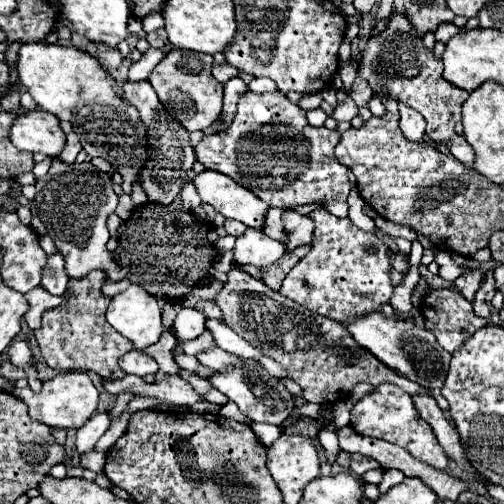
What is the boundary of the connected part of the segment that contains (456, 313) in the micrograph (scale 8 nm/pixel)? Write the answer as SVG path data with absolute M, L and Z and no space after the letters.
M430 289L424 295L420 309L424 325L448 353L488 323L486 319L474 315L472 305L456 289Z

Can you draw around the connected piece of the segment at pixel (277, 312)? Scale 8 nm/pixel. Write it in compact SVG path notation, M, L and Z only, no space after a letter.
M240 267L228 273L228 283L218 293L216 305L224 313L224 323L256 349L262 349L272 359L276 359L302 387L304 399L310 403L336 403L338 399L346 397L356 383L362 381L370 385L394 383L410 395L414 395L416 391L426 391L418 383L408 381L394 371L388 371L384 363L368 355L368 351L364 351L362 347L356 347L354 339L348 335L342 323L300 307L292 299L272 291L270 287L264 287L260 279L246 275Z

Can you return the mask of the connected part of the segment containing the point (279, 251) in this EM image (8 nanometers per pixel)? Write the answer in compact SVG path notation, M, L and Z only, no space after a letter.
M246 229L234 247L234 259L238 265L250 263L254 267L272 265L276 259L284 255L284 245L280 241L270 239L260 229Z

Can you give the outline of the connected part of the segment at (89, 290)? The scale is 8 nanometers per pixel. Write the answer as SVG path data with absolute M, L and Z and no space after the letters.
M92 271L84 279L72 279L68 289L72 291L70 299L44 313L42 329L34 335L38 339L44 361L58 371L94 371L102 379L124 379L124 371L118 367L118 357L133 349L132 342L122 339L120 333L106 321L104 313L110 299L102 297L100 287L104 285L106 275L102 271Z

